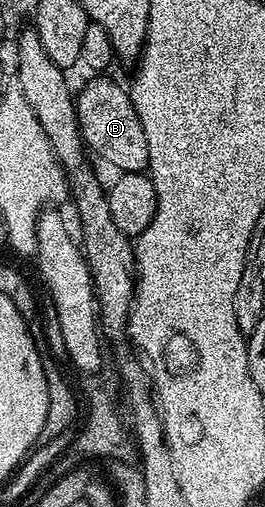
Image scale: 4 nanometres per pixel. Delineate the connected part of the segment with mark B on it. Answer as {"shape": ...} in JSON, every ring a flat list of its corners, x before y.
{"shape":[[106,74,95,75,90,78,94,80,83,86,82,93,77,93,76,107,82,141,95,157,98,155,104,163,118,168,114,170,119,173,145,171,148,166,148,144,139,114,129,91,108,77]]}

